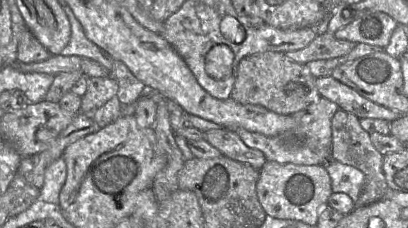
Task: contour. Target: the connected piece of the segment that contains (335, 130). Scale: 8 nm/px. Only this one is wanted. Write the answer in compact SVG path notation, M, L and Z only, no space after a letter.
M339 109L332 118L331 159L353 166L365 175L355 207L364 207L382 200L389 187L383 172L383 155L373 146L370 133L365 131L355 115Z

